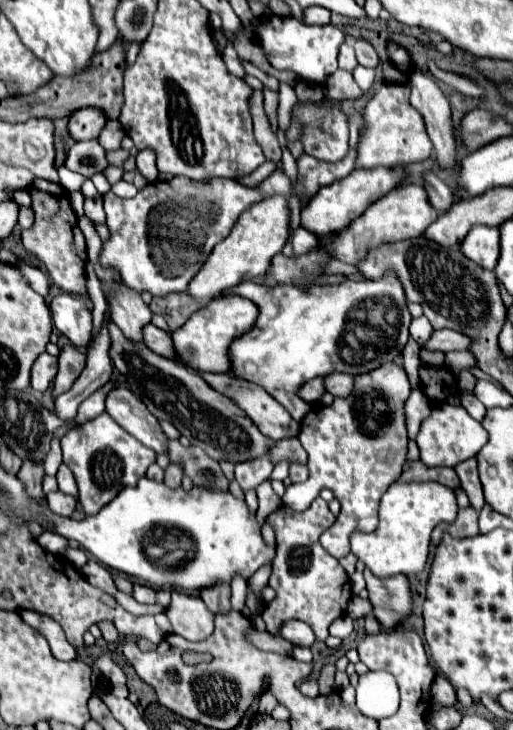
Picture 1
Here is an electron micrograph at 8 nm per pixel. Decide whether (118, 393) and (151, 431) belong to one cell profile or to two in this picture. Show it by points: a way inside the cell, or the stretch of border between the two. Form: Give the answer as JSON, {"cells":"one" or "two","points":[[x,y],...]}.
{"cells":"one","points":[[133,403]]}

